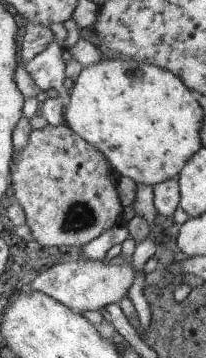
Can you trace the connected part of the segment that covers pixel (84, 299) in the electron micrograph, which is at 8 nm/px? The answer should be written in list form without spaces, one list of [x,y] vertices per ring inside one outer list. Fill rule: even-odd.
[[[82,257],[77,261],[54,264],[41,274],[32,275],[30,282],[26,285],[26,290],[44,293],[60,301],[70,311],[80,314],[82,311],[102,309],[108,303],[117,303],[126,297],[134,278],[132,259],[128,263],[105,265],[98,260],[92,261]]]

